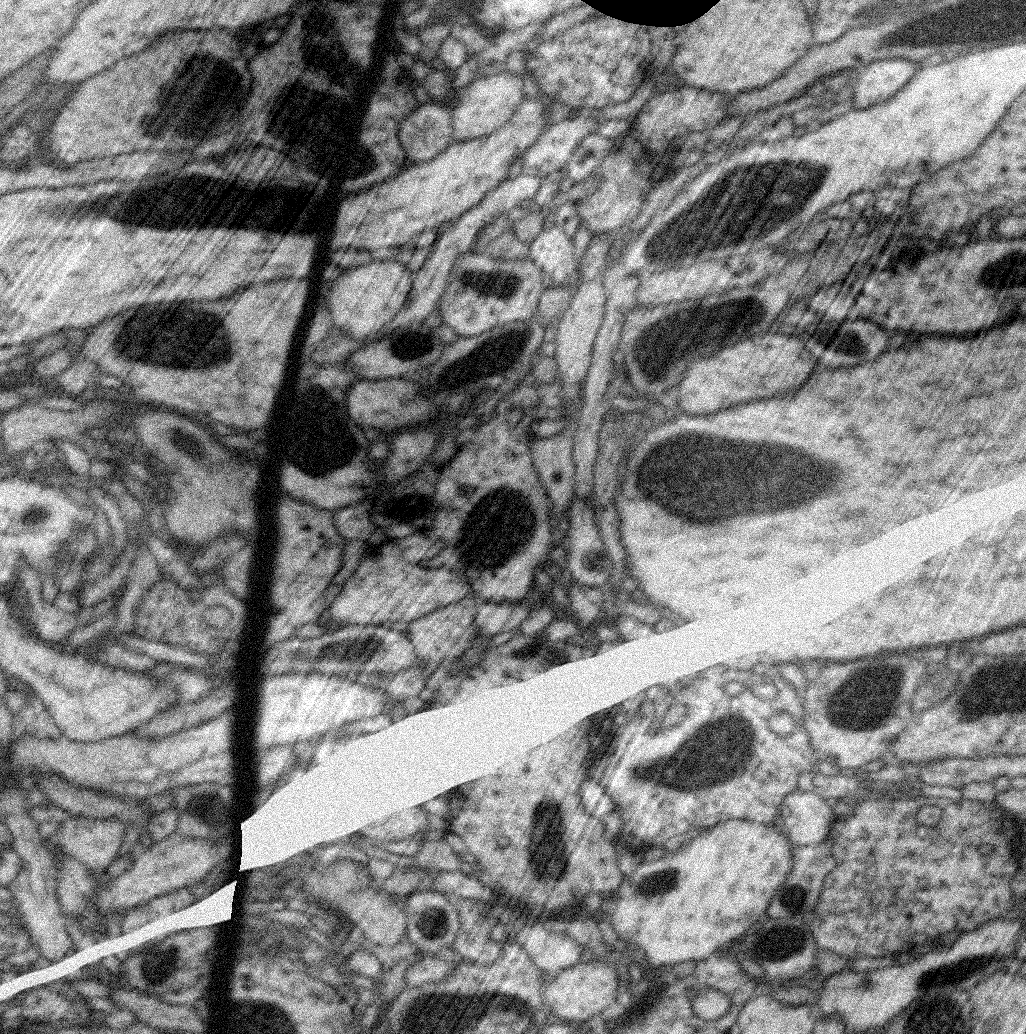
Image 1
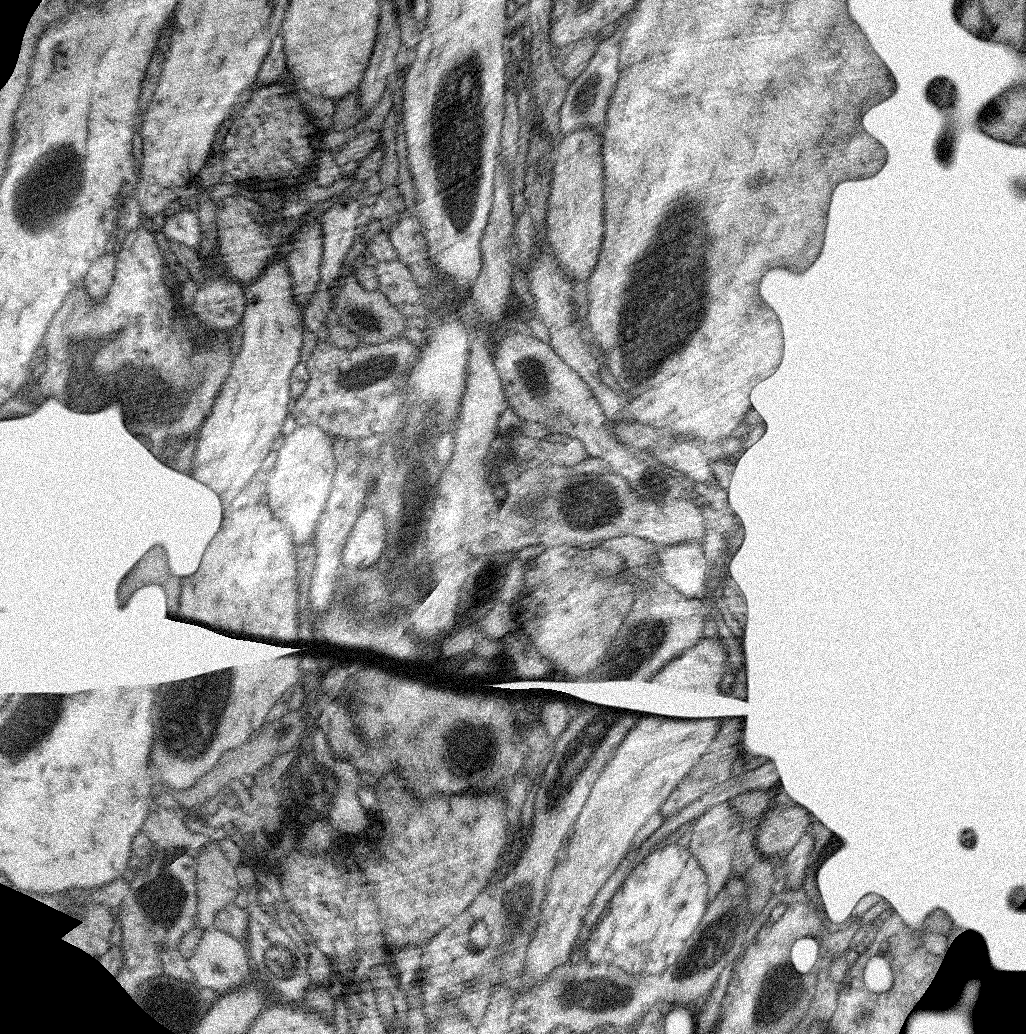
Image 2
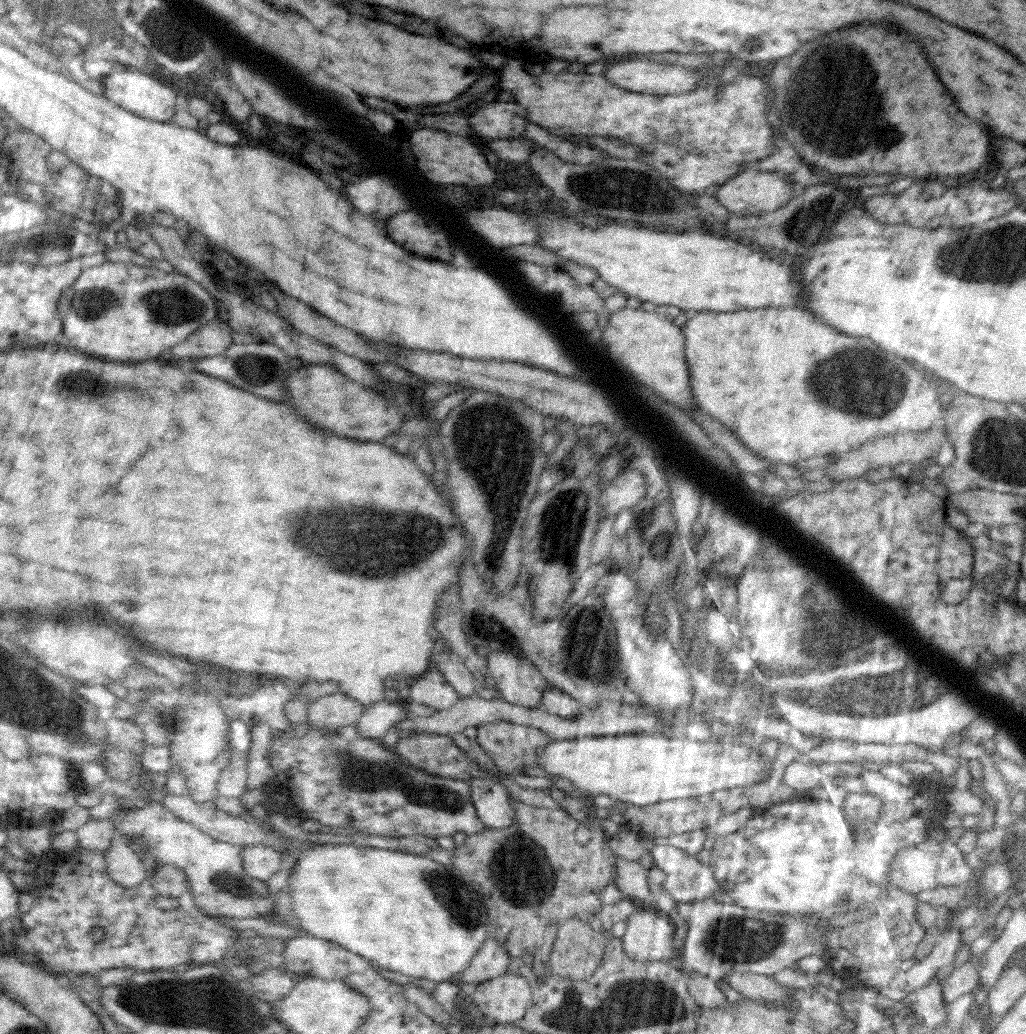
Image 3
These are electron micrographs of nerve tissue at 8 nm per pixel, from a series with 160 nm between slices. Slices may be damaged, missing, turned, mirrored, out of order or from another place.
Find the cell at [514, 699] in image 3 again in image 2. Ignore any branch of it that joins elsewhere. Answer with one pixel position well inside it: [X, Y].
[587, 509]

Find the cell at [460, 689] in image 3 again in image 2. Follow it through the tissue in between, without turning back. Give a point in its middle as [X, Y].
[674, 452]

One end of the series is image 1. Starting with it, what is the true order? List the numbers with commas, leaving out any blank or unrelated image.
1, 2, 3

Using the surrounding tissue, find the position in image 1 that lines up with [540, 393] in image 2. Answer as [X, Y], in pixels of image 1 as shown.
[553, 424]

